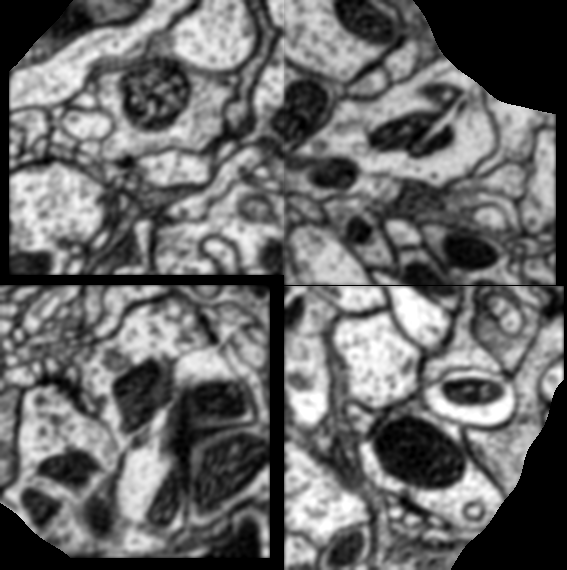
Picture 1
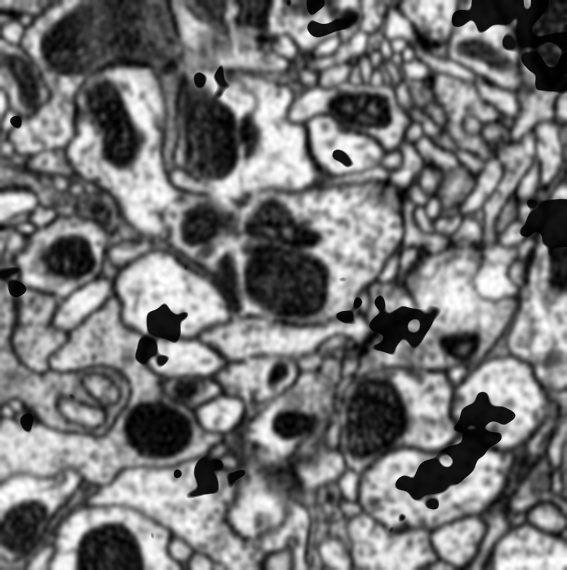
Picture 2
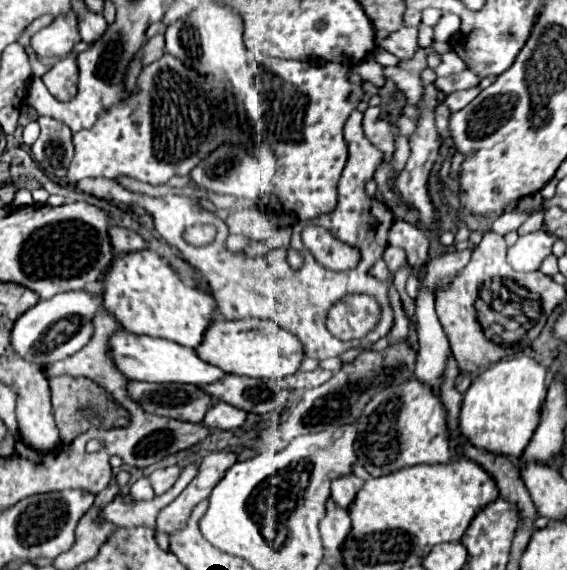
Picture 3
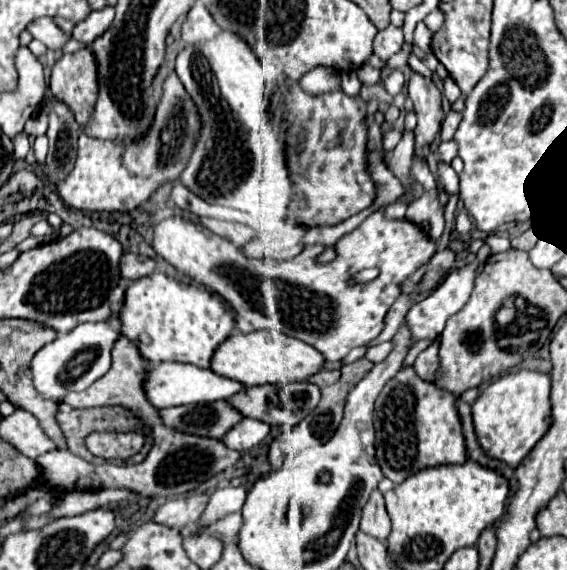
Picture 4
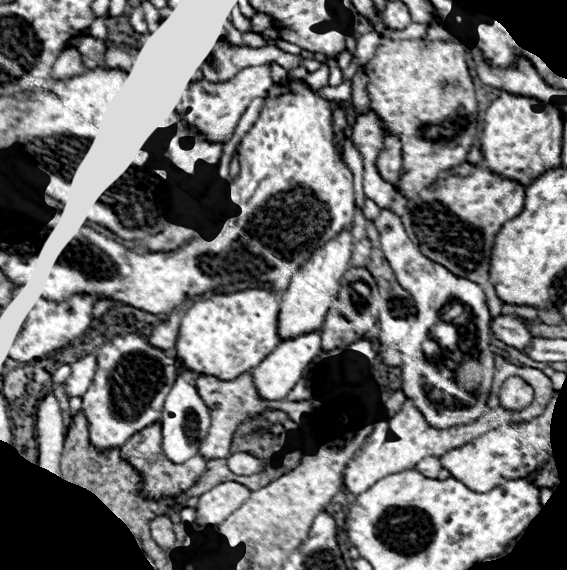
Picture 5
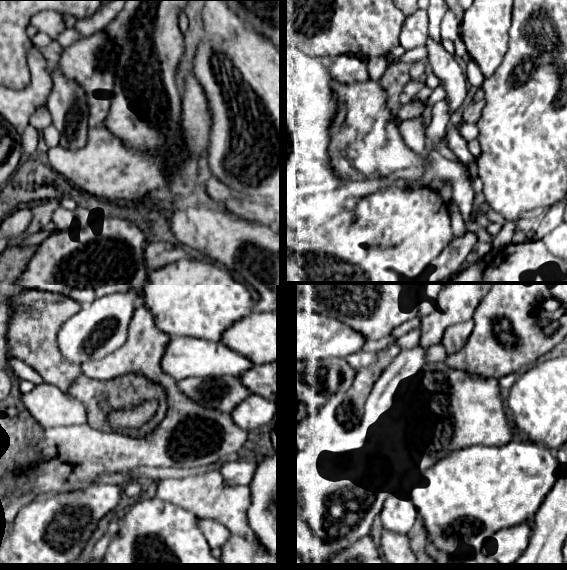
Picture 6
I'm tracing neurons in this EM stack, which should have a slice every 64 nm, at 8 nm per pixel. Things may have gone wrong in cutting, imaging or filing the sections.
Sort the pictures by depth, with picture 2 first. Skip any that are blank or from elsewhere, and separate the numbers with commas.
2, 5, 6, 4, 1, 3

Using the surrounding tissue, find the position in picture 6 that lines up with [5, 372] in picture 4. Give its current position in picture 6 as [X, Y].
[25, 345]

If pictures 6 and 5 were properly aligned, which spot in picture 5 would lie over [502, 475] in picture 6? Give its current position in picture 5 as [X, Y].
[544, 223]

